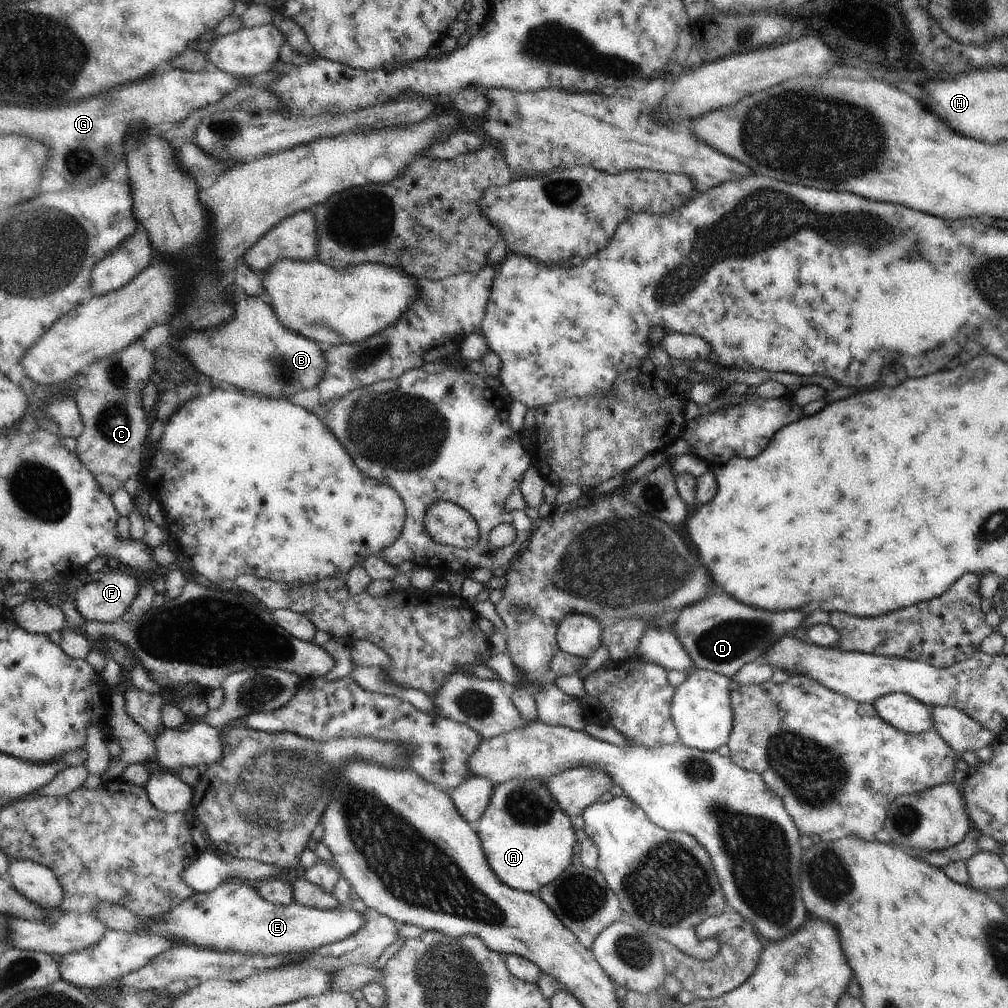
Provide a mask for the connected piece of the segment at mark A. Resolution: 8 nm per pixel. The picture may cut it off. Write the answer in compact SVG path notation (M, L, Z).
M512 778L497 785L492 792L490 804L474 826L490 868L506 886L514 890L537 894L571 865L574 844L577 841L575 829L568 814L560 808L546 788L544 778Z

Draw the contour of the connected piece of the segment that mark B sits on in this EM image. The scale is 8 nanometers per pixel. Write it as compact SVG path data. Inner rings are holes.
M232 293L230 304L234 308L234 320L226 326L220 326L218 330L206 330L206 332L192 332L186 334L186 338L180 340L182 348L192 358L194 367L198 372L204 374L214 384L232 384L240 390L250 390L264 396L278 396L278 398L290 398L298 392L304 392L314 388L322 380L322 374L326 370L326 358L324 358L324 347L319 342L314 342L300 334L294 334L282 326L279 318L276 318L270 303L261 297L236 295Z

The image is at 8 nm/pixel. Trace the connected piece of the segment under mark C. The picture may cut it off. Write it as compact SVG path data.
M136 340L126 350L89 366L86 383L75 396L84 430L73 453L92 472L106 496L114 496L131 476L140 477L151 428L142 404L142 390L152 372L154 354L144 348L142 340Z

